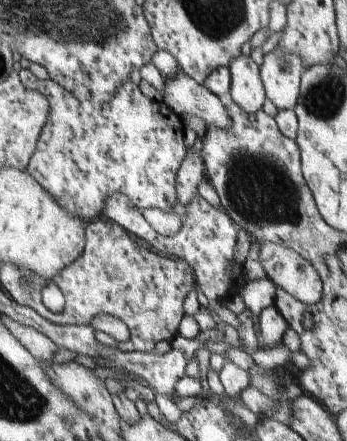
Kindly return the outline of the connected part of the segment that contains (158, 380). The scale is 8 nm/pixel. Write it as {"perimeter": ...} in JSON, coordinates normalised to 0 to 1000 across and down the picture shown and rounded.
{"perimeter":[[[499,789],[464,805],[424,796],[326,794],[314,812],[326,832],[415,855],[458,893],[487,902],[504,896],[504,868],[536,848],[533,830],[542,825],[530,798]]]}

